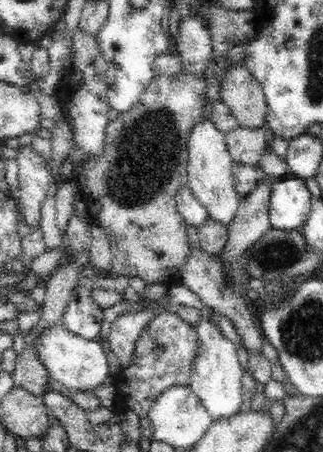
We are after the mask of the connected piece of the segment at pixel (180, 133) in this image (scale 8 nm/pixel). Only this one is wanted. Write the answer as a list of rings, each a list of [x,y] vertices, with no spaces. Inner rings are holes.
[[[183,69],[175,75],[159,74],[152,77],[149,85],[145,88],[141,101],[133,109],[119,114],[115,120],[107,123],[105,131],[105,147],[103,153],[97,157],[88,157],[82,162],[75,165],[75,173],[69,177],[69,180],[76,183],[78,186],[78,195],[85,200],[87,211],[90,215],[90,221],[95,222],[105,230],[108,236],[110,249],[112,253],[112,260],[110,263],[110,270],[106,272],[111,278],[119,275],[127,277],[141,277],[148,284],[159,283],[164,285],[175,285],[181,281],[181,271],[185,265],[187,252],[189,251],[189,237],[187,236],[187,224],[184,223],[181,214],[177,211],[175,206],[176,193],[181,187],[188,184],[188,154],[186,153],[187,136],[191,129],[197,122],[203,119],[203,105],[208,102],[207,97],[207,80],[203,76],[193,76],[191,72]]]

